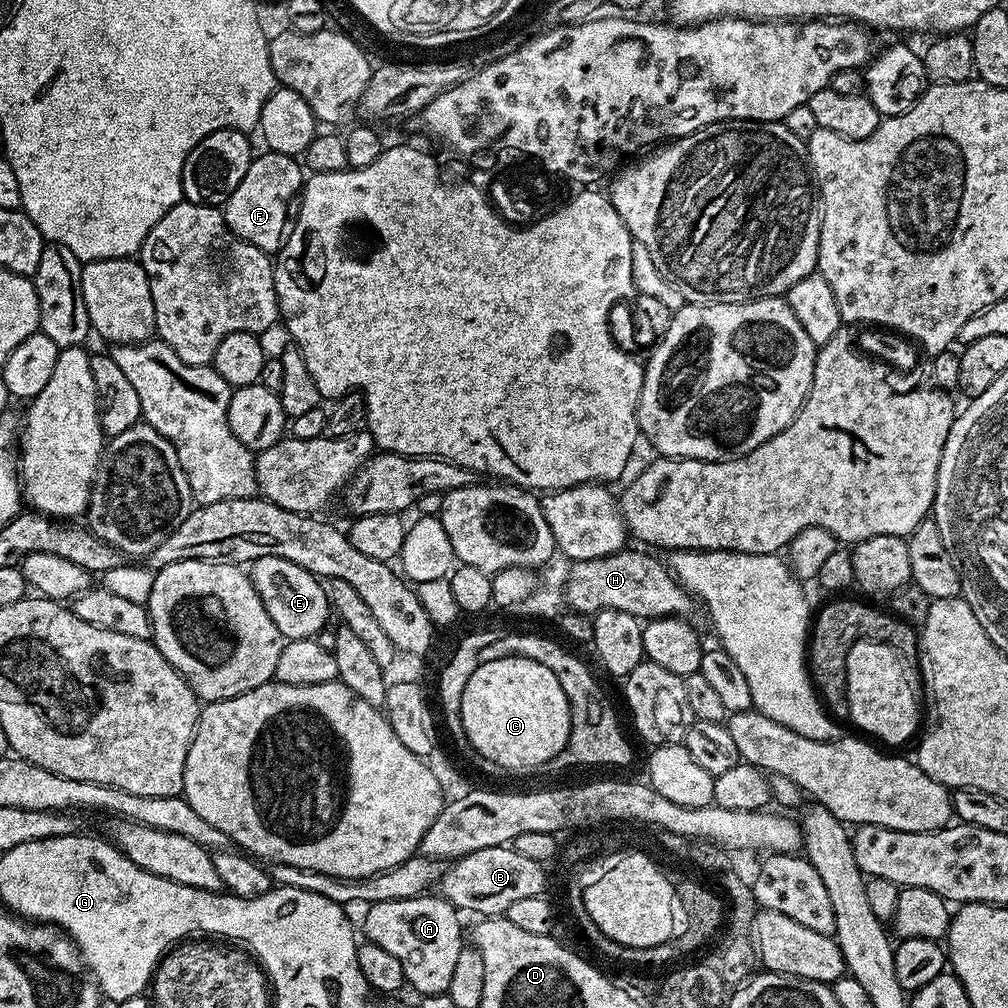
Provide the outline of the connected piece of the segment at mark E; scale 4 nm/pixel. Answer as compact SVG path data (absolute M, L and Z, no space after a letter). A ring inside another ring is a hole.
M267 556L266 558L251 561L250 575L252 585L258 590L258 598L262 598L262 606L266 606L266 614L270 614L274 626L278 626L278 630L287 639L297 640L307 636L314 638L326 628L329 623L327 622L328 616L330 617L328 595L324 593L324 584L311 572L307 572L306 569L294 562L286 562L286 558Z

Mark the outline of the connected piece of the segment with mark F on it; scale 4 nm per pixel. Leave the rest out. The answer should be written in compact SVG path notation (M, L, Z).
M267 150L261 153L261 156L259 153L253 159L251 166L246 170L246 178L238 182L234 194L230 194L228 201L222 205L222 211L224 221L232 233L258 246L258 250L276 254L279 253L280 245L285 239L286 225L290 220L288 203L292 199L292 203L297 199L306 179L306 172L297 157Z

